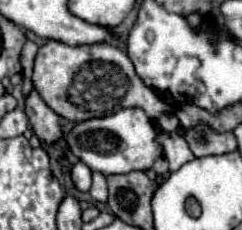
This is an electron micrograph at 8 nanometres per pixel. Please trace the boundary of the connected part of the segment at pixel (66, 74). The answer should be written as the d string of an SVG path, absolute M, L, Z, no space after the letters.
M48 40L36 54L32 86L42 100L62 118L70 122L84 122L90 118L108 116L122 108L144 108L152 120L160 114L172 112L174 106L156 96L136 76L128 54L116 44L92 44L92 46L68 46L64 42Z

